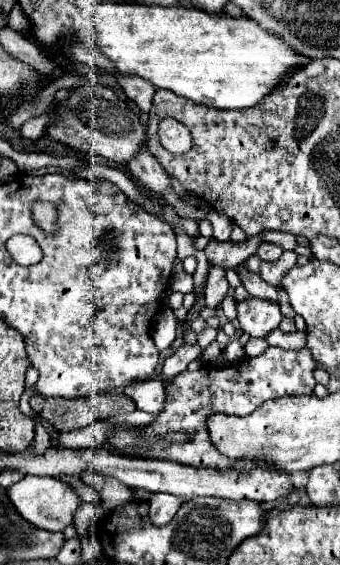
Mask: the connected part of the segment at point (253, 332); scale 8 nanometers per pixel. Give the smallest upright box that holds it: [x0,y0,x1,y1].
[237,296,281,338]

